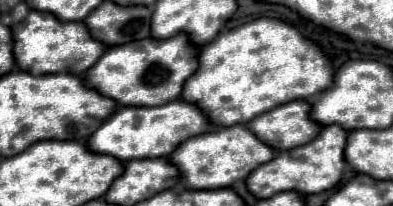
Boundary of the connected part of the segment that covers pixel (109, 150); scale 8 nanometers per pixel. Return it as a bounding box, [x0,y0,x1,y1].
[86,99,214,161]

